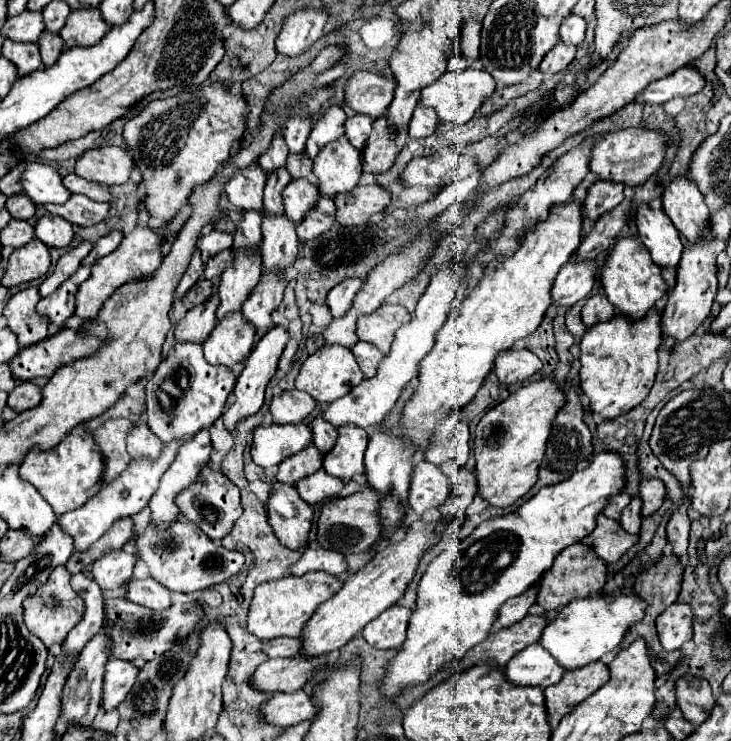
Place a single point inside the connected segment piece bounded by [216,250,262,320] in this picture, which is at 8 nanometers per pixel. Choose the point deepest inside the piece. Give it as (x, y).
(235, 283)

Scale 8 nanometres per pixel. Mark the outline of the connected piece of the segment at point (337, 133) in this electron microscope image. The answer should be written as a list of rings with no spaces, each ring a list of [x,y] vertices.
[[[332,106],[324,112],[324,116],[316,122],[306,142],[306,154],[310,160],[314,160],[316,154],[320,154],[320,150],[326,144],[344,136],[344,122],[346,122],[346,114],[340,106]]]

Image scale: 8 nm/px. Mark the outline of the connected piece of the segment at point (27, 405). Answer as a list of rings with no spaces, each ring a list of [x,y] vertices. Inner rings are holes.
[[[24,382],[24,384],[18,384],[10,396],[8,396],[8,406],[14,410],[14,412],[24,412],[24,410],[30,410],[34,406],[38,406],[42,400],[42,388],[36,386],[34,382]]]

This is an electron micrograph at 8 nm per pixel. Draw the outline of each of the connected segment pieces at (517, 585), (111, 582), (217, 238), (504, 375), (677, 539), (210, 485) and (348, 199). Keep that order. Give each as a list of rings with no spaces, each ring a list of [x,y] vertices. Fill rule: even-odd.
[[[598,452],[584,470],[576,470],[558,484],[540,488],[540,492],[526,500],[516,512],[482,522],[456,550],[454,542],[448,544],[446,550],[430,562],[418,584],[418,600],[408,624],[408,638],[392,664],[388,664],[380,692],[386,698],[394,698],[402,688],[426,682],[446,662],[460,660],[472,646],[484,642],[496,620],[504,628],[522,620],[536,604],[536,588],[530,586],[544,576],[564,548],[592,532],[596,516],[602,514],[610,498],[624,492],[624,488],[624,460],[612,456],[612,452]]]
[[[116,550],[116,552],[110,552],[92,564],[92,578],[96,580],[96,584],[104,592],[114,590],[132,578],[134,564],[136,564],[134,554],[128,554],[124,550]]]
[[[212,230],[212,232],[208,232],[200,238],[198,248],[200,248],[202,260],[206,264],[206,260],[210,260],[210,256],[216,256],[218,252],[224,252],[224,250],[232,248],[232,236],[224,234],[224,232],[218,232],[218,230]]]
[[[510,348],[510,352],[500,352],[500,356],[496,356],[494,374],[500,384],[510,386],[510,384],[526,382],[540,368],[542,368],[542,362],[534,352],[530,352],[528,348],[520,348],[520,350]]]
[[[688,500],[672,514],[666,530],[668,530],[668,542],[672,552],[680,556],[680,560],[686,560],[688,556],[688,536],[690,536],[690,518],[686,514]]]
[[[204,468],[198,482],[192,484],[188,490],[180,492],[180,496],[176,496],[176,504],[180,512],[212,540],[222,540],[232,530],[232,524],[242,512],[240,490],[236,488],[236,484],[232,484],[222,472],[214,472],[210,468]]]
[[[378,184],[356,186],[352,192],[334,198],[338,208],[336,220],[344,226],[368,224],[374,214],[382,214],[386,210],[390,200],[390,192]]]

